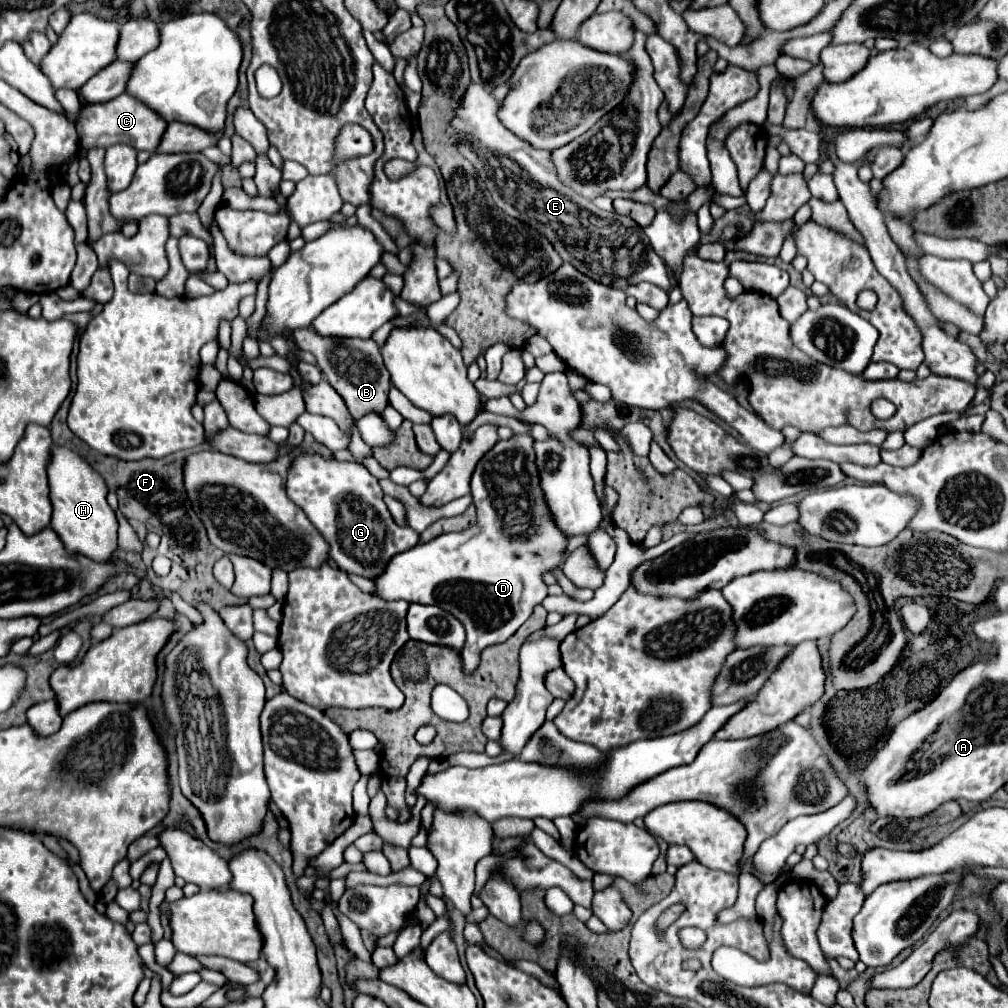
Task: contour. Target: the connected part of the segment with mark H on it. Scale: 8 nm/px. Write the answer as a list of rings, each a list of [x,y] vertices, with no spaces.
[[[52,447],[48,463],[48,485],[52,501],[52,523],[50,527],[60,535],[70,553],[82,553],[94,561],[106,561],[118,549],[118,523],[116,515],[106,503],[108,487],[100,473],[70,449]]]

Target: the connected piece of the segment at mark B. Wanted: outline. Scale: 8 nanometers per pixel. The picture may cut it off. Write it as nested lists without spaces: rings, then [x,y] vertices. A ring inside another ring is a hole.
[[[312,327],[296,329],[294,339],[296,339],[296,345],[300,349],[310,351],[316,357],[328,383],[344,399],[344,403],[348,405],[348,411],[354,419],[360,419],[366,413],[382,413],[384,411],[384,407],[388,405],[390,373],[384,367],[380,349],[372,339],[368,339],[368,341],[360,341],[360,339],[344,341],[342,337],[320,337]]]

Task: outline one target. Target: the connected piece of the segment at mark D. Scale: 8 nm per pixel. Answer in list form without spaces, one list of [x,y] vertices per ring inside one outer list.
[[[526,433],[498,441],[478,461],[472,475],[472,497],[478,507],[476,525],[396,555],[374,581],[376,595],[382,599],[434,603],[452,613],[466,629],[462,665],[468,673],[478,669],[480,653],[486,647],[504,643],[532,615],[532,609],[548,595],[542,577],[564,561],[568,537],[552,525],[552,513],[544,505],[532,445],[534,439]]]

